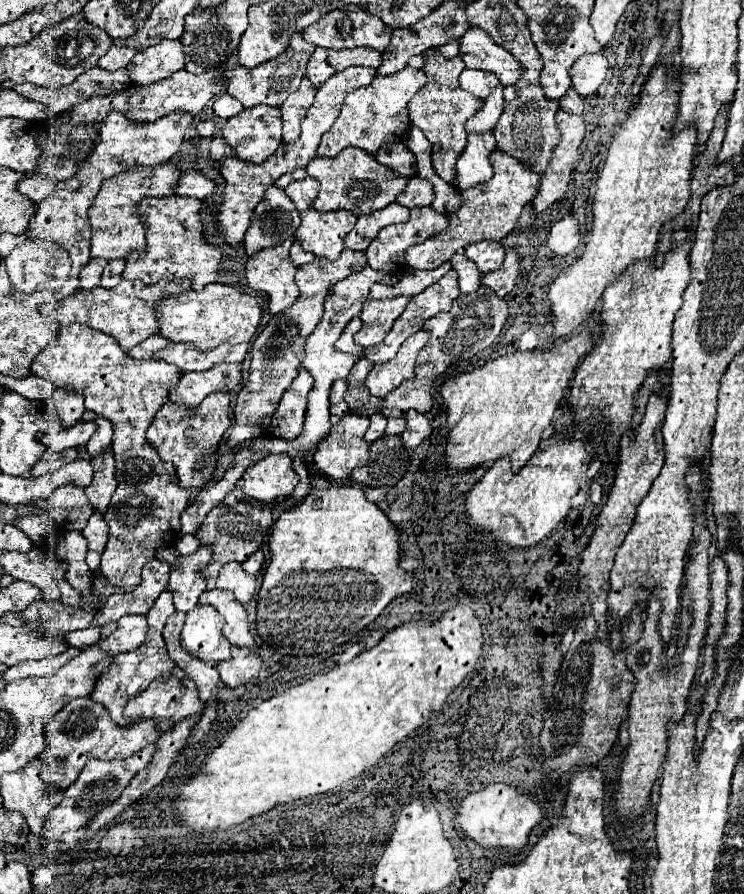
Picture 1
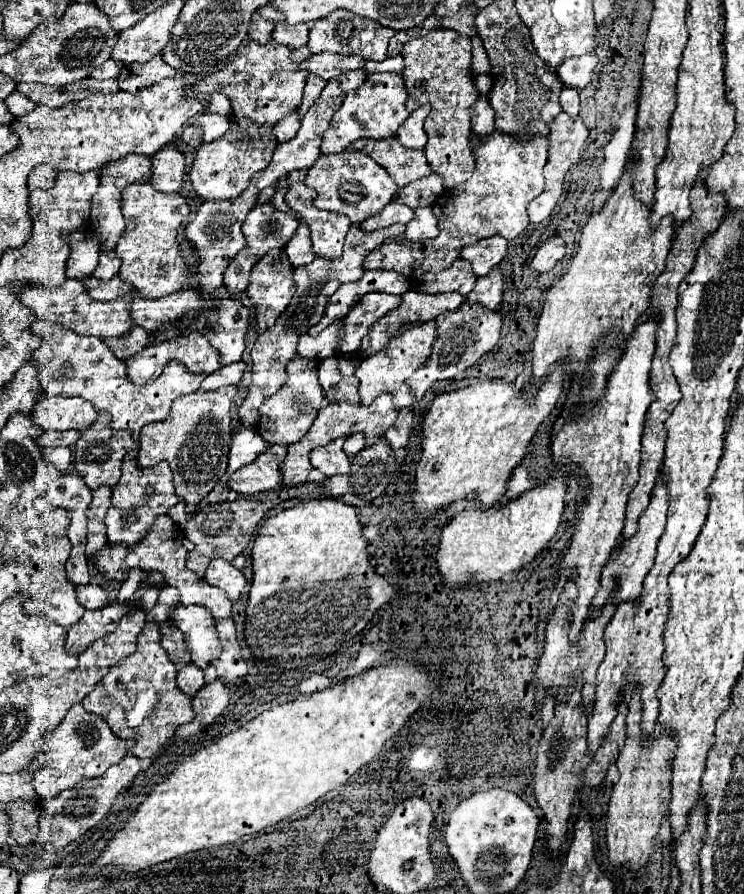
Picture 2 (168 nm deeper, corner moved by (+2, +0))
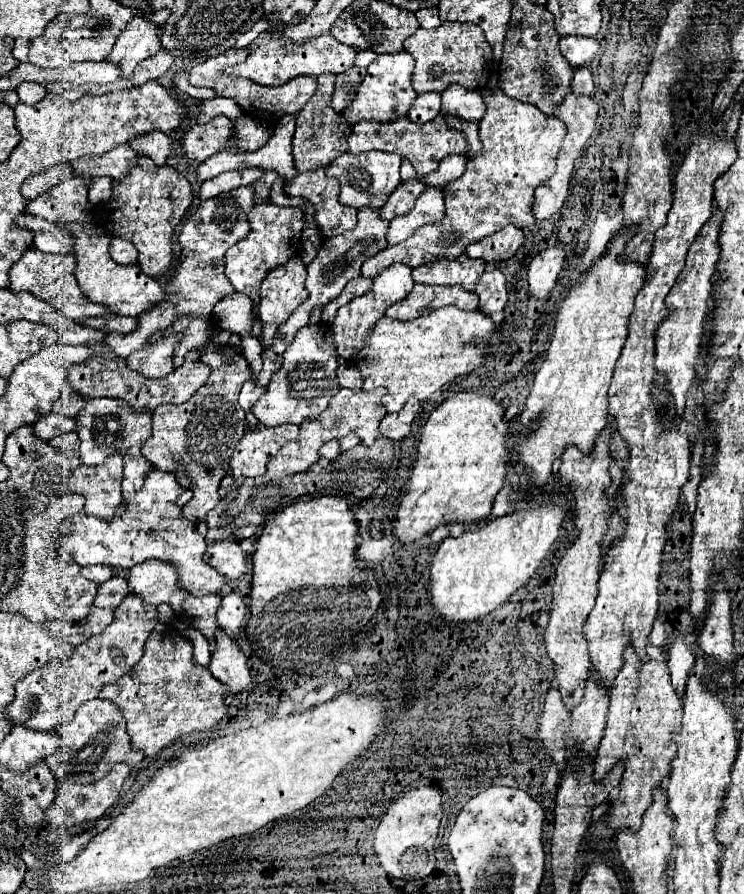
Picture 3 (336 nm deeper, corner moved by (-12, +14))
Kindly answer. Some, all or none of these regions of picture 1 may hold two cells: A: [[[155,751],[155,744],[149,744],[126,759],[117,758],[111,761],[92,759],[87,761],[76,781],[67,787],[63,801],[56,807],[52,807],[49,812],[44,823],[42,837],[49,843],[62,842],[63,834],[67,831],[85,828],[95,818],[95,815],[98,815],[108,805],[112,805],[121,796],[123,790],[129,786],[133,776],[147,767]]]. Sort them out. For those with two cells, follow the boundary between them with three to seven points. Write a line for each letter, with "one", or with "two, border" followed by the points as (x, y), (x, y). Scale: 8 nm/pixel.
A: one

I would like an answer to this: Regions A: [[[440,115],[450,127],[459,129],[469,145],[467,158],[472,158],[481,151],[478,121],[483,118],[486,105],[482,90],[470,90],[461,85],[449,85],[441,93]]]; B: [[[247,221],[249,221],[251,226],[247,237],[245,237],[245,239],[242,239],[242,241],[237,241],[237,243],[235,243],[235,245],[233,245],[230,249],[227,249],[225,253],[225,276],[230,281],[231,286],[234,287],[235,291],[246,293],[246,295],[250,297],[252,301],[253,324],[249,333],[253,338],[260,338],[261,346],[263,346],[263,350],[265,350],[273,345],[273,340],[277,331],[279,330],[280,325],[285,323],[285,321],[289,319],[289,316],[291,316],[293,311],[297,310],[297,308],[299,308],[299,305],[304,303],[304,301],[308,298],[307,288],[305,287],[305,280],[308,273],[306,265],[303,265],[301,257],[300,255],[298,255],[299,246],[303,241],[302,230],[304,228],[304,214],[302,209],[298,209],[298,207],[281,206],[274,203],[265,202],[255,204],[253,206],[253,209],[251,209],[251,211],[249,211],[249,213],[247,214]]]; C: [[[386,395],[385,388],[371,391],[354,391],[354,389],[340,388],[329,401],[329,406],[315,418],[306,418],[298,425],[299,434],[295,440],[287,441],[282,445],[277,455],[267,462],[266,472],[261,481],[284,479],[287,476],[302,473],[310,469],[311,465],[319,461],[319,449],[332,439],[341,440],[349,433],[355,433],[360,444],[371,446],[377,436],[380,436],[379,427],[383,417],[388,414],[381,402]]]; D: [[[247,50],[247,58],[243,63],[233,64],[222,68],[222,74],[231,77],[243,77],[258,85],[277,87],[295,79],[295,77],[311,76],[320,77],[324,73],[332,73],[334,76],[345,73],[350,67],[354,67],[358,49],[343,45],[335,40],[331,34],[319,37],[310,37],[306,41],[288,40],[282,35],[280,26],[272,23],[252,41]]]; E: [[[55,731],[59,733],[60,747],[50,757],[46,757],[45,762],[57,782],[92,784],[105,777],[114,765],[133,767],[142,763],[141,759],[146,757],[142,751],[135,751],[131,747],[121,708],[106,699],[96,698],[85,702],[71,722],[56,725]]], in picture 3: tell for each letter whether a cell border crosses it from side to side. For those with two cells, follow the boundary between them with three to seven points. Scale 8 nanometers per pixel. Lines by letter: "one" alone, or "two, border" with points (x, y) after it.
A: two, border (445, 116), (452, 115), (477, 123)
B: two, border (297, 255), (273, 268), (260, 284), (260, 337)
C: one
D: one
E: one

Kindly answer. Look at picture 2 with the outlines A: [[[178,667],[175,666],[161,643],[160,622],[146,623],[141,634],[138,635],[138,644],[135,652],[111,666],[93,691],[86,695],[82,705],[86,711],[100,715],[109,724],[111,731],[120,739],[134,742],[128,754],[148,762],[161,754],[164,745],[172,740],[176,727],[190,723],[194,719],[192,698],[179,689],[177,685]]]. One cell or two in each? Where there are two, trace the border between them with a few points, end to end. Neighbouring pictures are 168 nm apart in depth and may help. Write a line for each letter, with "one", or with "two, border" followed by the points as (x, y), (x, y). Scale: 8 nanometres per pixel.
A: one

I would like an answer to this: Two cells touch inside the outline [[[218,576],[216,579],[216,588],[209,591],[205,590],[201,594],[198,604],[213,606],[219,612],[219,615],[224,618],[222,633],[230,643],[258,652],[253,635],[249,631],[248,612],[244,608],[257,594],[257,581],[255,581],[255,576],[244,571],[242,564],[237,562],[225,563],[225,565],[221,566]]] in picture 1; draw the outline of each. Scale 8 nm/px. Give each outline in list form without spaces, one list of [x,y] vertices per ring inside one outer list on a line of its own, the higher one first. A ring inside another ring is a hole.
[[[237,562],[225,563],[216,579],[216,588],[232,591],[240,605],[246,606],[257,594],[257,581],[255,576],[242,569]]]
[[[218,588],[205,590],[198,604],[213,606],[224,618],[222,633],[230,643],[258,652],[253,635],[249,631],[248,612],[236,601],[232,591]]]

